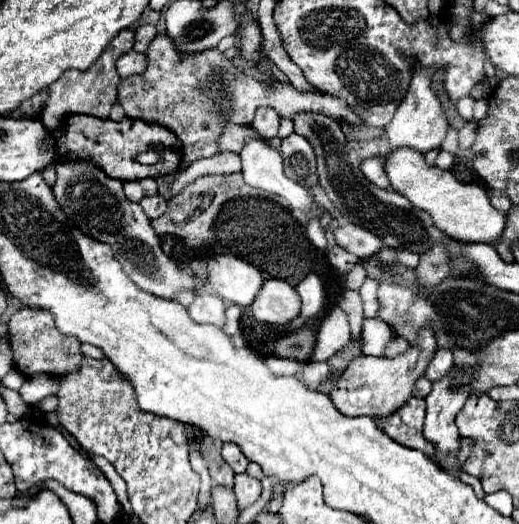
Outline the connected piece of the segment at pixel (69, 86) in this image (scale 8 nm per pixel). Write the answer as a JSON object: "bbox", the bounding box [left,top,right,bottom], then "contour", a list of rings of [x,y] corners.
{"bbox":[41,28,133,130],"contour":[[[125,28],[113,38],[113,42],[109,42],[103,54],[87,70],[67,70],[59,80],[55,80],[49,86],[49,98],[41,112],[41,120],[45,128],[59,130],[65,116],[69,114],[89,114],[97,118],[109,118],[111,106],[117,102],[117,84],[119,84],[115,62],[123,52],[129,52],[131,48],[133,48],[133,32]]]}

